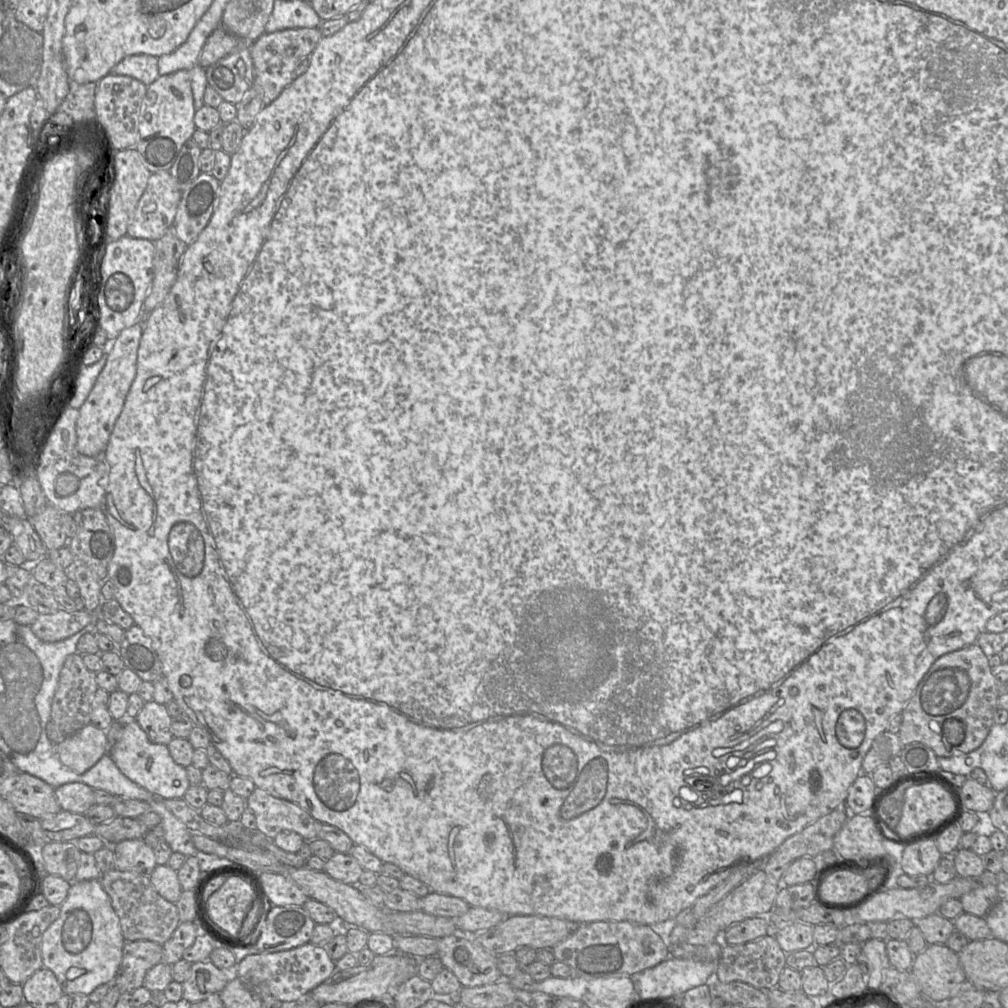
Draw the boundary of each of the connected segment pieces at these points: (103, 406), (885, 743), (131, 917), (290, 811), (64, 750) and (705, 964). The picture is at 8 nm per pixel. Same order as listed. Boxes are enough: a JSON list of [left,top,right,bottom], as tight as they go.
[[76,323,143,457],[862,731,902,774],[100,869,180,945],[246,788,324,841],[54,724,107,774],[628,956,717,1005]]

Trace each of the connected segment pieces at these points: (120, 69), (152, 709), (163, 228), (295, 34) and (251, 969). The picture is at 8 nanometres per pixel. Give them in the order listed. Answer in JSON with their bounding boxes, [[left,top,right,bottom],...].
[[110,54,159,87],[135,702,174,745],[127,171,182,241],[250,28,322,106],[231,942,335,1003]]

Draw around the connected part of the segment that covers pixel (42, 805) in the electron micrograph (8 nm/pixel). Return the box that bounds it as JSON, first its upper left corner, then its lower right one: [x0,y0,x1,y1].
[1,771,62,818]

